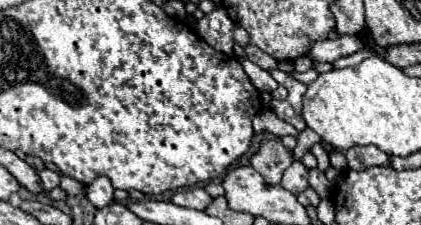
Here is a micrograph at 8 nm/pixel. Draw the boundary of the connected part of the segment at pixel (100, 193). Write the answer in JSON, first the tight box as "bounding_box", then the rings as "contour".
{"bounding_box":[87,176,113,208],"contour":[[[97,176],[89,186],[87,186],[87,198],[95,208],[103,208],[109,202],[113,202],[113,184],[107,176]]]}

